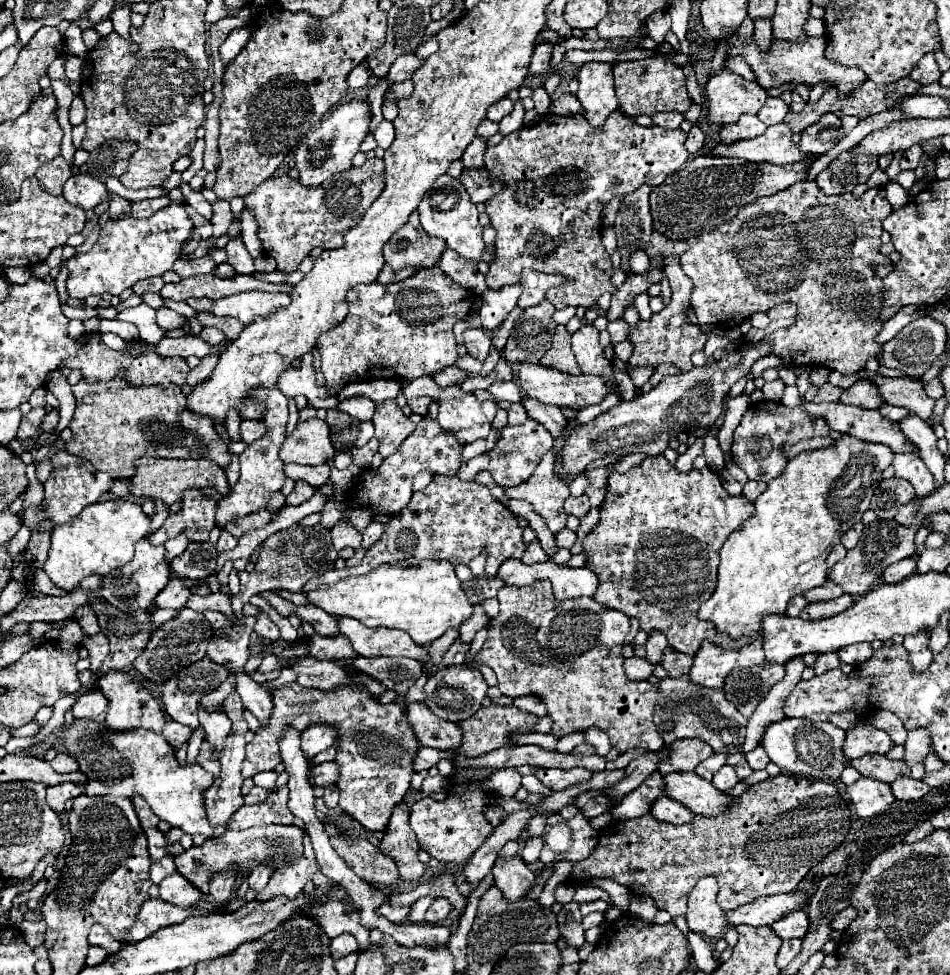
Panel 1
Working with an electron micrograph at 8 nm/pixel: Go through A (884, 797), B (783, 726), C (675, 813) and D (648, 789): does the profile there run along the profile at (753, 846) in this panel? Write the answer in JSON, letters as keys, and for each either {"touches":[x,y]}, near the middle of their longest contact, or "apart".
{"A":{"touches":[850,806]},"B":{"touches":[808,779]},"C":{"touches":[669,822]},"D":{"touches":[630,818]}}

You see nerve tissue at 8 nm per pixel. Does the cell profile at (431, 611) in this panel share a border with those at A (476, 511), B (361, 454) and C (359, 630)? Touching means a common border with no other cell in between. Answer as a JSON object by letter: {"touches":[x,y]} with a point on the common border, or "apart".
{"A":{"touches":[382,565]},"B":"apart","C":{"touches":[384,627]}}

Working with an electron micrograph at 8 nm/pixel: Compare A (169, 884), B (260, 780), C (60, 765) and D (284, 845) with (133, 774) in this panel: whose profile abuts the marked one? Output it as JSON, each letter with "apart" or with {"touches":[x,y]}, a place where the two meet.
{"A":"apart","B":"apart","C":{"touches":[73,757]},"D":{"touches":[218,837]}}

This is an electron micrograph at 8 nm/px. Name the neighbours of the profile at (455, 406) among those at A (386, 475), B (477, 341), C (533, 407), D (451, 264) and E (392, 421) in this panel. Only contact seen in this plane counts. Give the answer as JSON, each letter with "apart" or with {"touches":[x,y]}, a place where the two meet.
{"A":{"touches":[451,431]},"B":"apart","C":"apart","D":"apart","E":"apart"}

